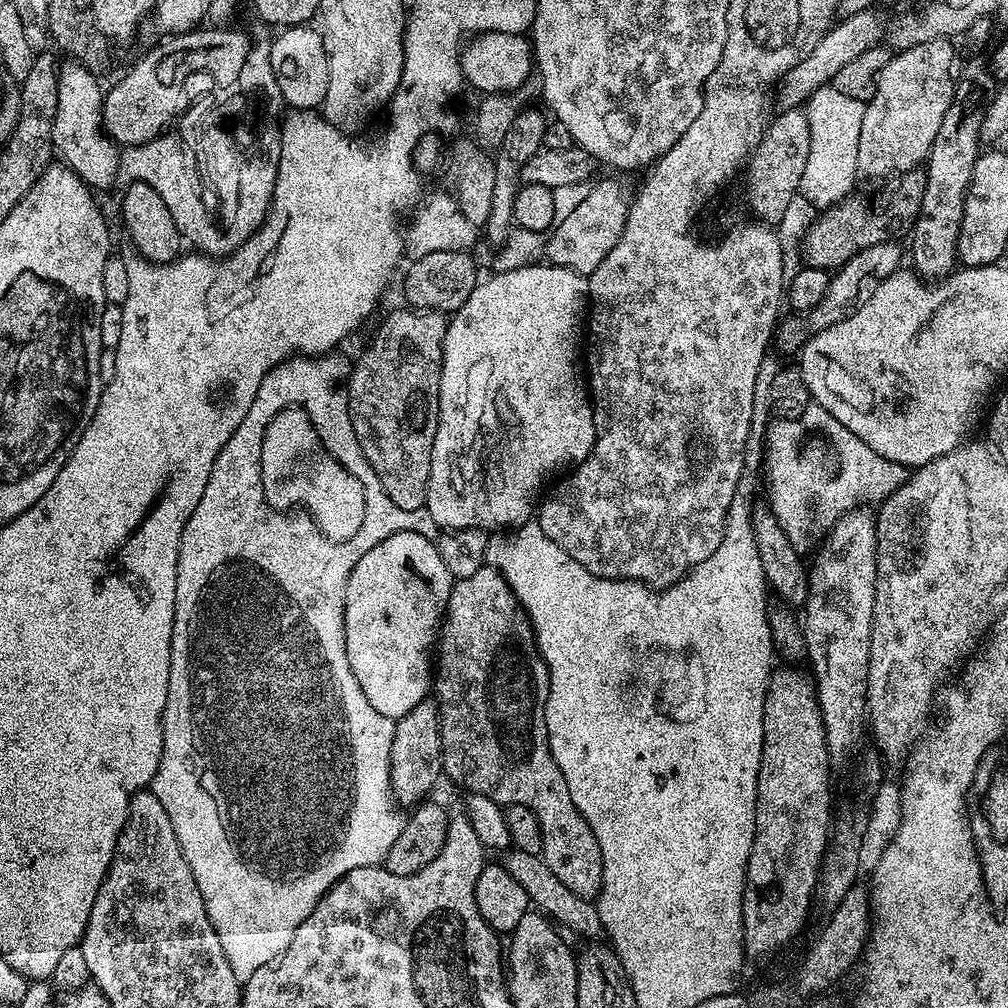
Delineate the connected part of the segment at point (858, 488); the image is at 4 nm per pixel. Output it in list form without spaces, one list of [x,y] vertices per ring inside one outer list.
[[[815,402],[809,403],[798,418],[777,419],[768,428],[767,468],[768,500],[772,503],[770,511],[782,530],[786,530],[786,538],[790,538],[801,554],[813,551],[818,537],[830,522],[836,521],[850,508],[883,504],[884,499],[898,490],[898,486],[910,475],[905,465],[884,460],[870,450],[858,434],[846,430],[846,426],[842,426],[830,410]]]

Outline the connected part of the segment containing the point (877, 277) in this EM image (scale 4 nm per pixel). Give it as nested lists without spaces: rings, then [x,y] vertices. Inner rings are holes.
[[[889,242],[870,246],[866,250],[854,254],[854,258],[847,260],[841,268],[835,269],[831,273],[826,286],[826,294],[822,294],[822,300],[818,302],[818,306],[814,306],[807,315],[792,314],[792,317],[785,324],[783,321],[779,325],[778,342],[780,338],[781,350],[795,353],[803,345],[804,341],[808,339],[810,329],[812,332],[826,330],[830,326],[850,318],[850,314],[854,314],[861,308],[866,302],[866,298],[870,298],[870,294],[874,294],[874,290],[878,285],[886,278],[890,278],[890,274],[894,274],[901,267],[900,248],[896,244],[899,243]]]

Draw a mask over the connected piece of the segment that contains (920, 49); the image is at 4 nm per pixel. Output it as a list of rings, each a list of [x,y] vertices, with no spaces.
[[[948,38],[926,40],[904,52],[896,52],[890,62],[882,66],[882,74],[878,74],[874,94],[865,103],[861,133],[858,137],[857,170],[861,177],[884,180],[895,172],[903,174],[919,169],[927,161],[928,152],[938,134],[938,126],[942,126],[942,118],[946,118],[946,110],[956,95],[954,68],[952,72],[952,59],[956,52],[952,49],[952,44],[953,41]]]

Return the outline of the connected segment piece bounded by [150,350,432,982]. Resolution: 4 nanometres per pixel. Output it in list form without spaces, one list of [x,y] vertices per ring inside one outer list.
[[[333,350],[333,351],[331,351],[331,352],[329,352],[329,353],[327,353],[327,354],[325,354],[325,355],[323,355],[323,356],[317,356],[317,357],[315,357],[315,358],[293,358],[293,359],[291,359],[291,360],[284,360],[284,361],[283,361],[283,362],[281,362],[281,363],[280,363],[280,364],[279,364],[279,365],[278,365],[278,366],[277,366],[277,367],[276,367],[276,368],[271,368],[271,369],[270,369],[270,370],[269,370],[269,372],[268,372],[268,373],[267,373],[267,374],[266,374],[266,378],[265,378],[265,379],[264,379],[264,381],[263,381],[263,382],[262,382],[262,386],[258,386],[258,394],[257,394],[257,395],[256,395],[256,397],[255,397],[255,398],[254,398],[254,402],[253,402],[253,403],[252,403],[252,409],[251,409],[251,410],[249,410],[249,412],[248,412],[248,413],[247,413],[247,414],[246,414],[246,418],[242,418],[242,422],[241,422],[241,423],[240,423],[240,425],[239,425],[239,426],[238,426],[238,430],[234,430],[234,434],[233,434],[233,435],[232,435],[232,437],[231,437],[231,438],[230,438],[230,442],[226,442],[226,446],[222,446],[222,450],[221,450],[221,451],[220,451],[220,453],[219,453],[219,454],[218,454],[218,458],[217,458],[217,459],[216,459],[216,461],[215,461],[215,462],[214,462],[214,470],[210,470],[210,482],[206,482],[206,494],[202,494],[202,498],[201,498],[201,499],[200,499],[200,501],[199,501],[199,502],[198,502],[198,506],[197,506],[197,507],[196,507],[196,509],[195,509],[195,510],[194,510],[194,514],[190,514],[190,522],[186,522],[186,530],[182,530],[182,542],[181,542],[181,543],[180,543],[180,549],[179,549],[179,550],[178,550],[178,574],[177,574],[177,575],[176,575],[176,609],[175,609],[175,610],[174,610],[174,626],[173,626],[173,627],[172,627],[172,649],[171,649],[171,650],[170,650],[170,686],[169,686],[169,687],[168,687],[168,693],[167,693],[167,694],[166,694],[166,706],[165,706],[165,707],[164,707],[164,717],[163,717],[163,718],[162,718],[162,740],[163,740],[163,742],[164,742],[164,745],[163,745],[163,746],[162,746],[162,762],[158,762],[158,770],[157,770],[157,771],[156,771],[156,773],[155,773],[155,774],[154,774],[154,778],[153,778],[153,779],[152,779],[152,783],[151,783],[151,785],[150,785],[150,790],[151,790],[151,791],[152,791],[152,792],[153,792],[153,793],[154,793],[154,795],[156,795],[156,797],[157,797],[157,798],[158,798],[158,802],[162,802],[162,806],[163,806],[163,807],[164,807],[164,808],[165,808],[165,810],[166,810],[166,815],[168,815],[168,816],[169,816],[169,817],[170,817],[170,822],[171,822],[171,823],[172,823],[172,825],[173,825],[173,826],[174,826],[174,834],[178,834],[178,842],[179,842],[179,843],[180,843],[180,845],[181,845],[181,846],[182,846],[182,854],[183,854],[183,855],[184,855],[184,857],[185,857],[185,858],[186,858],[186,862],[187,862],[187,863],[188,863],[188,865],[189,865],[189,866],[190,866],[190,870],[191,870],[191,871],[192,871],[192,873],[193,873],[193,874],[194,874],[194,882],[198,882],[198,890],[199,890],[199,891],[200,891],[200,893],[201,893],[201,894],[202,894],[202,898],[203,898],[203,899],[204,899],[204,905],[205,905],[205,906],[206,906],[206,914],[207,914],[207,915],[208,915],[208,917],[209,917],[209,918],[210,918],[210,922],[211,922],[211,923],[212,923],[212,925],[213,925],[213,926],[214,926],[214,930],[215,930],[215,931],[216,931],[216,933],[217,933],[217,934],[218,934],[218,942],[222,942],[222,951],[223,951],[223,952],[224,952],[224,953],[225,953],[225,954],[226,954],[226,962],[230,962],[230,970],[234,970],[234,978],[238,978],[238,979],[239,979],[239,980],[240,980],[240,981],[241,981],[241,982],[243,982],[243,981],[246,981],[246,980],[248,980],[248,979],[249,979],[249,978],[250,978],[250,974],[254,974],[254,970],[258,970],[258,969],[260,969],[260,968],[261,968],[261,966],[266,966],[266,962],[274,962],[274,961],[275,961],[275,960],[277,960],[277,958],[279,958],[279,957],[280,957],[280,955],[282,955],[282,953],[284,953],[284,951],[285,951],[285,950],[286,950],[286,946],[290,946],[290,938],[294,938],[294,930],[298,930],[298,926],[302,926],[302,922],[306,922],[306,918],[310,918],[310,914],[311,914],[311,913],[312,913],[312,911],[313,911],[313,910],[314,910],[314,906],[318,906],[318,902],[319,902],[319,901],[320,901],[320,900],[321,900],[321,898],[323,898],[323,896],[325,896],[325,894],[326,894],[326,893],[327,893],[327,892],[329,892],[329,891],[330,891],[330,890],[331,890],[331,889],[332,889],[332,888],[333,888],[333,886],[334,886],[334,885],[336,885],[336,884],[337,884],[337,882],[339,882],[339,880],[341,880],[341,878],[343,878],[343,876],[344,876],[344,875],[345,875],[345,874],[346,874],[346,873],[347,873],[347,872],[349,872],[349,871],[350,871],[350,870],[354,870],[354,869],[355,869],[355,868],[370,868],[370,867],[373,867],[373,866],[380,866],[380,865],[383,865],[383,863],[384,863],[384,859],[385,859],[385,858],[386,858],[386,854],[387,854],[387,853],[388,853],[388,851],[389,851],[389,850],[390,850],[390,846],[394,846],[394,842],[395,842],[395,840],[397,840],[397,838],[398,838],[398,834],[399,834],[399,833],[400,833],[400,831],[401,831],[401,830],[402,830],[402,826],[403,826],[403,825],[404,825],[404,822],[405,822],[405,817],[404,817],[404,816],[403,816],[403,815],[401,815],[401,816],[399,816],[399,814],[398,814],[398,813],[396,813],[396,812],[395,812],[395,810],[396,810],[396,811],[397,811],[397,809],[396,809],[396,808],[395,808],[395,807],[394,807],[394,797],[393,797],[393,794],[392,794],[392,779],[391,779],[391,778],[390,778],[390,750],[391,750],[391,749],[392,749],[392,743],[393,743],[393,742],[394,742],[394,730],[395,730],[395,729],[396,729],[396,721],[395,721],[395,720],[391,720],[391,719],[390,719],[390,718],[386,718],[386,717],[385,717],[385,716],[383,716],[383,715],[382,715],[382,714],[378,714],[378,710],[374,710],[374,706],[370,706],[370,702],[366,702],[366,694],[362,694],[362,686],[358,686],[358,678],[354,678],[354,670],[350,670],[350,658],[349,658],[349,657],[348,657],[348,655],[347,655],[347,654],[346,654],[346,638],[345,638],[345,637],[344,637],[344,603],[345,603],[345,602],[346,602],[346,586],[347,586],[347,585],[348,585],[348,579],[349,579],[349,578],[350,578],[350,574],[351,574],[351,573],[352,573],[352,571],[353,571],[353,570],[354,570],[354,566],[358,566],[358,558],[362,558],[362,554],[366,554],[366,550],[370,550],[370,549],[371,549],[371,548],[373,548],[373,547],[374,547],[374,546],[378,546],[378,542],[382,542],[382,541],[383,541],[383,540],[385,540],[385,539],[386,539],[386,538],[390,538],[390,534],[394,534],[394,533],[395,533],[395,532],[417,532],[417,533],[418,533],[418,534],[422,534],[422,535],[423,535],[423,536],[428,536],[428,535],[429,535],[429,532],[430,532],[430,530],[429,530],[429,529],[430,529],[430,525],[431,525],[431,524],[432,524],[432,516],[431,516],[431,514],[430,514],[430,513],[429,513],[429,512],[428,512],[428,510],[427,510],[427,507],[423,507],[423,508],[419,508],[419,509],[418,509],[418,510],[402,510],[402,506],[394,506],[394,502],[390,502],[390,498],[389,498],[389,497],[388,497],[388,496],[387,496],[387,495],[386,495],[386,493],[384,493],[384,487],[383,487],[383,486],[382,486],[382,482],[381,482],[381,481],[380,481],[380,480],[379,480],[379,479],[378,479],[378,477],[377,477],[377,476],[376,476],[376,477],[374,477],[374,478],[370,478],[370,480],[368,480],[368,484],[370,484],[370,488],[367,488],[367,489],[366,489],[366,490],[365,490],[365,491],[364,491],[364,493],[365,493],[365,494],[366,494],[366,497],[367,497],[367,501],[368,501],[368,503],[367,503],[367,520],[365,520],[365,524],[364,524],[364,528],[363,528],[363,531],[360,531],[360,534],[359,534],[359,536],[356,536],[356,538],[355,538],[355,539],[354,539],[354,540],[352,540],[352,542],[351,542],[351,544],[348,544],[348,545],[344,545],[344,546],[343,546],[343,547],[341,547],[341,546],[340,546],[340,545],[335,545],[335,544],[334,544],[334,542],[326,542],[326,538],[322,538],[322,534],[320,534],[320,533],[319,533],[319,532],[318,532],[318,531],[317,531],[317,527],[315,527],[315,526],[314,526],[314,522],[313,522],[313,521],[312,521],[312,520],[311,520],[311,519],[310,519],[310,518],[309,518],[309,516],[302,516],[302,515],[299,515],[299,514],[297,514],[297,515],[294,515],[294,517],[293,517],[293,518],[291,518],[291,519],[279,519],[279,518],[274,518],[274,517],[273,517],[273,515],[271,515],[271,514],[270,514],[270,513],[269,513],[269,510],[268,510],[268,508],[267,508],[267,506],[266,506],[266,500],[265,500],[265,495],[264,495],[264,494],[263,494],[263,484],[262,484],[262,480],[261,480],[261,478],[262,478],[262,476],[263,476],[263,472],[262,472],[262,471],[261,471],[261,469],[260,469],[260,463],[259,463],[259,462],[257,462],[257,461],[256,461],[256,456],[258,456],[258,457],[259,457],[259,458],[260,458],[260,432],[264,432],[264,424],[269,424],[269,423],[270,423],[270,422],[269,422],[269,421],[268,421],[268,416],[272,416],[272,412],[276,412],[276,408],[280,408],[280,404],[292,404],[292,400],[300,400],[300,404],[308,404],[308,408],[312,408],[312,414],[313,414],[313,416],[314,416],[314,417],[315,417],[315,420],[316,420],[316,422],[315,422],[315,425],[314,425],[314,426],[315,426],[315,429],[316,429],[316,430],[317,430],[317,431],[318,431],[318,436],[326,436],[326,438],[328,438],[328,436],[330,436],[330,432],[342,432],[342,430],[346,430],[346,432],[348,432],[348,428],[349,428],[349,427],[350,427],[350,426],[351,426],[351,424],[352,424],[352,423],[351,423],[351,422],[350,422],[350,410],[349,410],[349,409],[348,409],[348,389],[347,389],[347,387],[346,387],[346,385],[347,385],[347,382],[348,382],[348,378],[349,378],[349,376],[351,376],[351,374],[352,374],[352,364],[351,364],[351,363],[350,363],[350,360],[347,360],[347,358],[346,358],[346,357],[344,357],[344,356],[339,356],[339,355],[340,355],[340,354],[341,354],[341,353],[340,353],[340,352],[339,352],[339,351],[336,351],[336,350]]]

